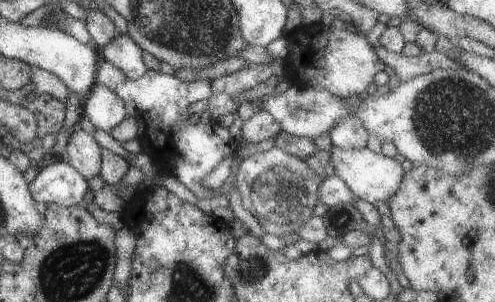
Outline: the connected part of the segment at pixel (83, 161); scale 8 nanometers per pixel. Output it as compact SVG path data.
M80 129L71 132L62 158L88 181L93 176L100 176L101 154L103 149L93 136Z

